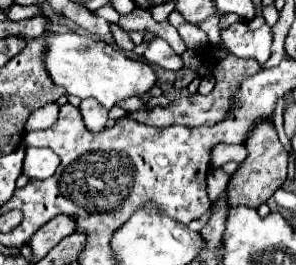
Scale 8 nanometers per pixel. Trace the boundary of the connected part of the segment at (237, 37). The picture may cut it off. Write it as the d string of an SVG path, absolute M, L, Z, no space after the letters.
M239 20L221 30L219 44L207 48L207 60L219 62L227 56L253 56L261 64L271 54L271 28L265 24L257 30L251 30L247 20Z

